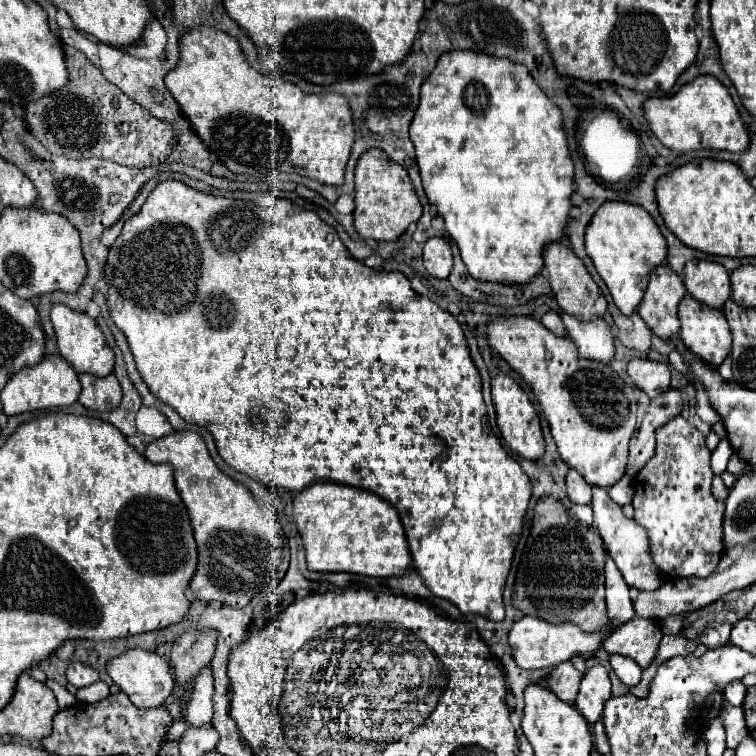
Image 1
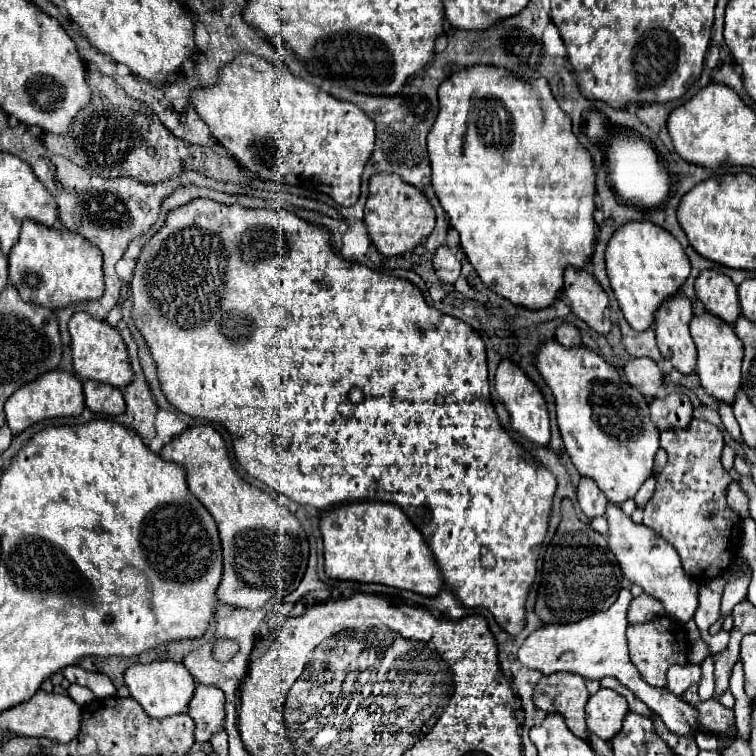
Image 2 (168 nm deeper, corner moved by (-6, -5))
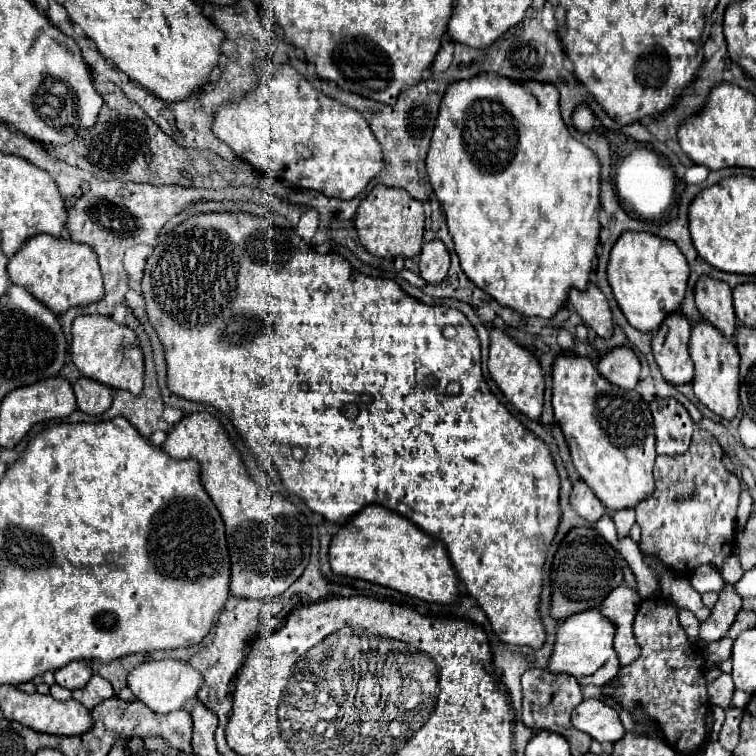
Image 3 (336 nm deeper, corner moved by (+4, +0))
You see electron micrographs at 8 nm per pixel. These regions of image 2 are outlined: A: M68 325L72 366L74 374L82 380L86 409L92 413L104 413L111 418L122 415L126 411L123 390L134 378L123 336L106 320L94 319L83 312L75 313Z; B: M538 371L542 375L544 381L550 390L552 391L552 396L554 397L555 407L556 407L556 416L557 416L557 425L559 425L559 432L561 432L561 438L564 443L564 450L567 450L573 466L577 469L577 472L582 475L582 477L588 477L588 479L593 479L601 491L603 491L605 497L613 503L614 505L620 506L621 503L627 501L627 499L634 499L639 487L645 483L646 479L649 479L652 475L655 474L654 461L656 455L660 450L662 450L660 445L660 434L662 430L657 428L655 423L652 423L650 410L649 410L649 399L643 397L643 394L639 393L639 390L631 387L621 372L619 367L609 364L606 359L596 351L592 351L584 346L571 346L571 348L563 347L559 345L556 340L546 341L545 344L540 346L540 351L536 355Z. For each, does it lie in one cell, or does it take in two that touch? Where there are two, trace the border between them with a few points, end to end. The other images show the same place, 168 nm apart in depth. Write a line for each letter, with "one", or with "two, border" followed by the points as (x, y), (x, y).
A: two, border (82, 380), (90, 379), (105, 382), (117, 386), (122, 391)
B: one

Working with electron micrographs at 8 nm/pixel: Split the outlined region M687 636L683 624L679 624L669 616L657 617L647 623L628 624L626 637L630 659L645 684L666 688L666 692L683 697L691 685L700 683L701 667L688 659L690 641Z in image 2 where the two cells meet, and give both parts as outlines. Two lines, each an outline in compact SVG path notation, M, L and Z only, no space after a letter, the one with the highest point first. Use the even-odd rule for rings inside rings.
M657 617L647 623L628 624L626 632L631 662L645 684L652 687L666 688L666 678L669 667L673 665L687 665L690 641L683 624L679 624L672 617Z
M694 663L687 665L673 665L669 667L666 678L666 692L675 696L683 697L684 692L691 688L691 685L701 681L701 667Z

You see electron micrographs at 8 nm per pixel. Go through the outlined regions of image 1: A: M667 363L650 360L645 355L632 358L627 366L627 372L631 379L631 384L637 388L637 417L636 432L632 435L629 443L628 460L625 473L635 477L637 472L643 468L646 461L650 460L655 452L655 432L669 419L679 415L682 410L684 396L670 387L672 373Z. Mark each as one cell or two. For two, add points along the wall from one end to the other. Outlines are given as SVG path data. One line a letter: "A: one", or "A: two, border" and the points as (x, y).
A: two, border (670, 387), (656, 396), (650, 396), (644, 391), (637, 390)

